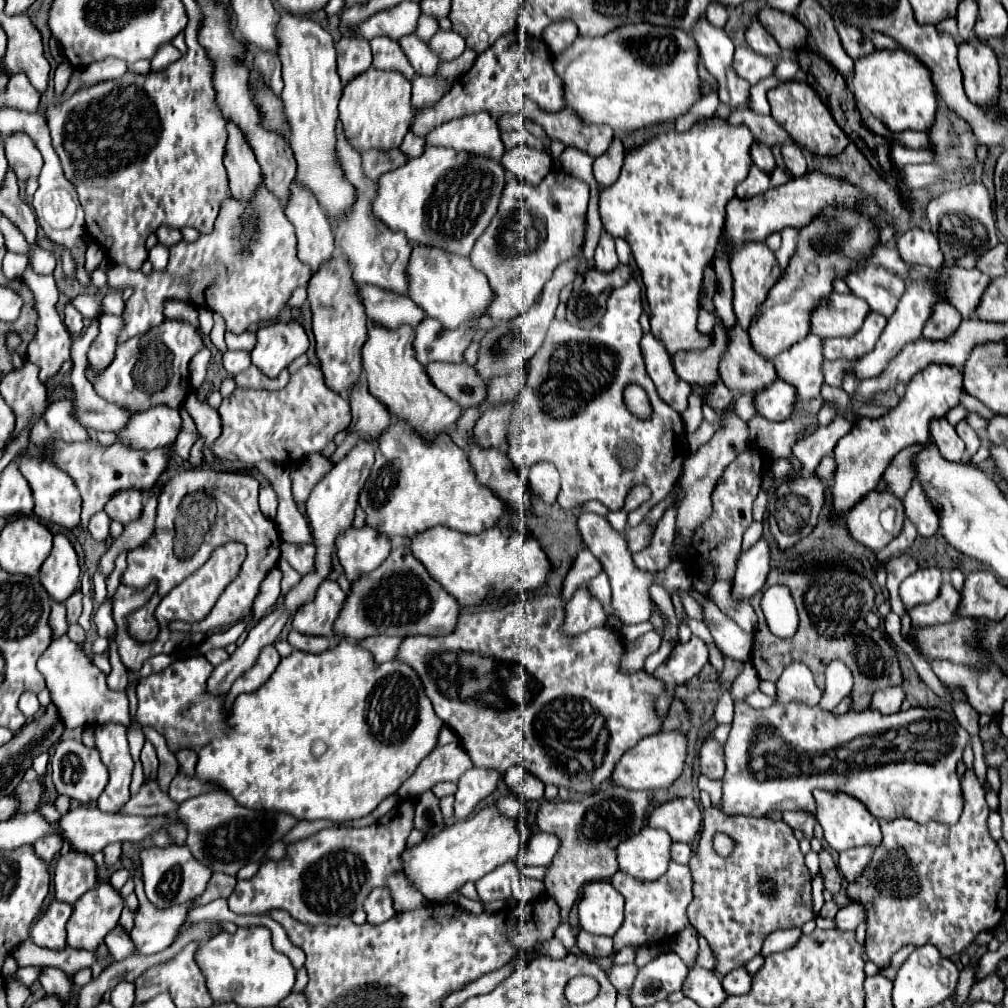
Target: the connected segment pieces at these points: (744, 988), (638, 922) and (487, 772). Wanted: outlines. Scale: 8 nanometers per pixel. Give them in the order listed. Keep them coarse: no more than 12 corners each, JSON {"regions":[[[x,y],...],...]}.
{"regions":[[[733,969],[723,977],[729,995],[749,993],[753,975]],[[689,865],[657,881],[617,871],[625,897],[615,951],[675,937],[689,925]],[[467,769],[457,783],[455,821],[497,789],[503,773]]]}

